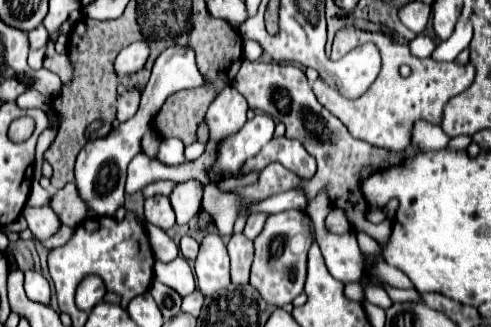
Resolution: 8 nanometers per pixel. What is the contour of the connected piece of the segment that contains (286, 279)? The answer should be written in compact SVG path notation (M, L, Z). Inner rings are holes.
M286 210L280 214L272 214L266 220L264 230L254 240L256 256L250 272L250 284L262 294L266 302L284 306L290 304L304 290L306 258L314 240L314 224L304 210Z

